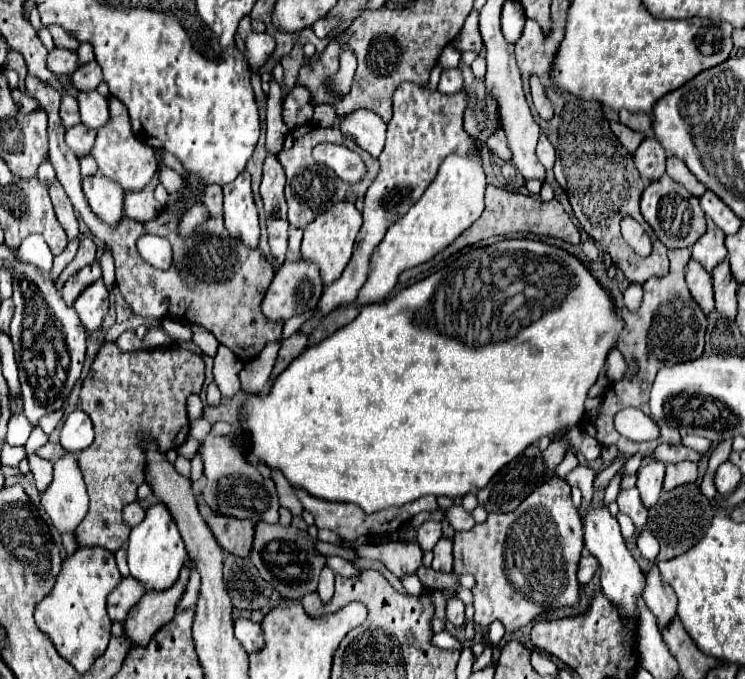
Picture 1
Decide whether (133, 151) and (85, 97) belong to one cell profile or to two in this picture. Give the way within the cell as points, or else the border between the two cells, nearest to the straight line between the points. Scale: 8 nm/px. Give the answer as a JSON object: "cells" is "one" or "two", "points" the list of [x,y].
{"cells":"two","points":[[97,132],[100,128],[105,127],[105,125],[107,125],[108,123],[108,120],[110,119],[108,99]]}

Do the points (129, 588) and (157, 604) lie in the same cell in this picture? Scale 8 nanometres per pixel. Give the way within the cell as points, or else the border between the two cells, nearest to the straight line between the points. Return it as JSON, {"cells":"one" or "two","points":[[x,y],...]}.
{"cells":"two","points":[[124,622],[124,620],[127,618],[127,615],[129,614],[129,611],[141,600],[141,597],[145,594],[145,589]]}

